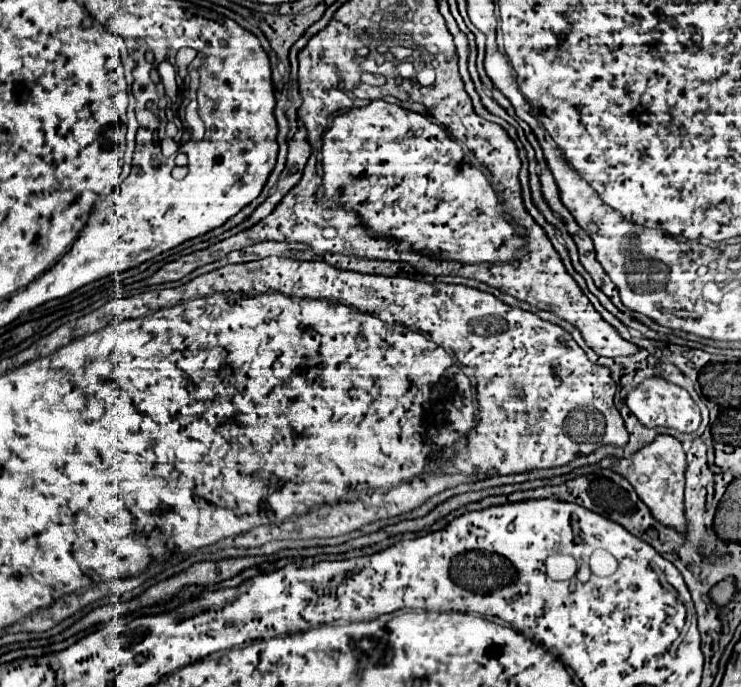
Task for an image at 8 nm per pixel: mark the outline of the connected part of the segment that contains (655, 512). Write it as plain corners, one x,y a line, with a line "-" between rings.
659,435
653,443
633,453
633,457
615,459
611,463
611,469
623,475
633,485
639,499
649,507
651,515
663,525
677,529
679,533
687,533
687,519
685,519
685,505
683,505
685,467
687,463
685,463
685,451
681,447
681,441
671,435

